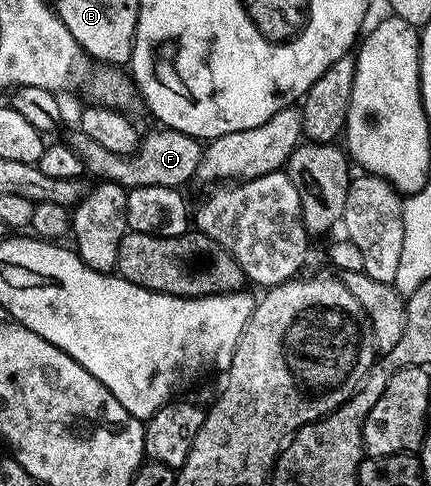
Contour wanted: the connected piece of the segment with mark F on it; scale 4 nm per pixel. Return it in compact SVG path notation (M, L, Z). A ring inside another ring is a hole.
M165 128L157 129L147 138L145 135L131 155L108 152L108 148L96 144L96 140L84 136L84 132L79 129L75 129L74 135L68 138L68 145L73 148L74 155L82 162L83 171L91 179L120 184L127 192L136 188L152 188L153 186L185 187L185 182L197 175L204 149L203 143L184 132Z

